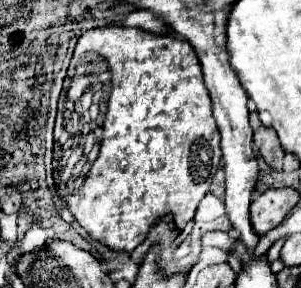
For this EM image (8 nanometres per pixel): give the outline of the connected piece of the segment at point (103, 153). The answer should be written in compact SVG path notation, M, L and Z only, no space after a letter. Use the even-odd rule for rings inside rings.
M127 26L91 28L79 36L73 56L85 56L87 52L101 56L111 72L111 94L107 100L105 120L101 114L93 120L87 116L87 110L83 118L63 118L61 114L65 114L67 108L63 106L59 110L59 118L55 122L53 178L59 196L65 198L71 214L93 240L99 240L113 250L131 252L145 240L149 228L163 214L173 214L177 228L183 228L193 218L197 204L207 194L211 178L219 168L219 130L211 114L209 92L203 86L201 64L187 40L173 34L153 34ZM65 164L73 164L73 170L83 174L89 170L85 180L83 176L75 176L75 172L65 174Z

